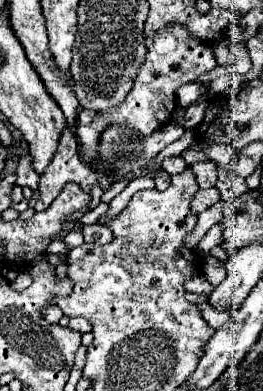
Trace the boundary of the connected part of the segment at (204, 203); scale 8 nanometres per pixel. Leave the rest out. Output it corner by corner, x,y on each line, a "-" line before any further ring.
216,187
199,189
191,203
191,211
198,216
200,212
211,207
212,204
216,204
218,200
220,200
220,192

